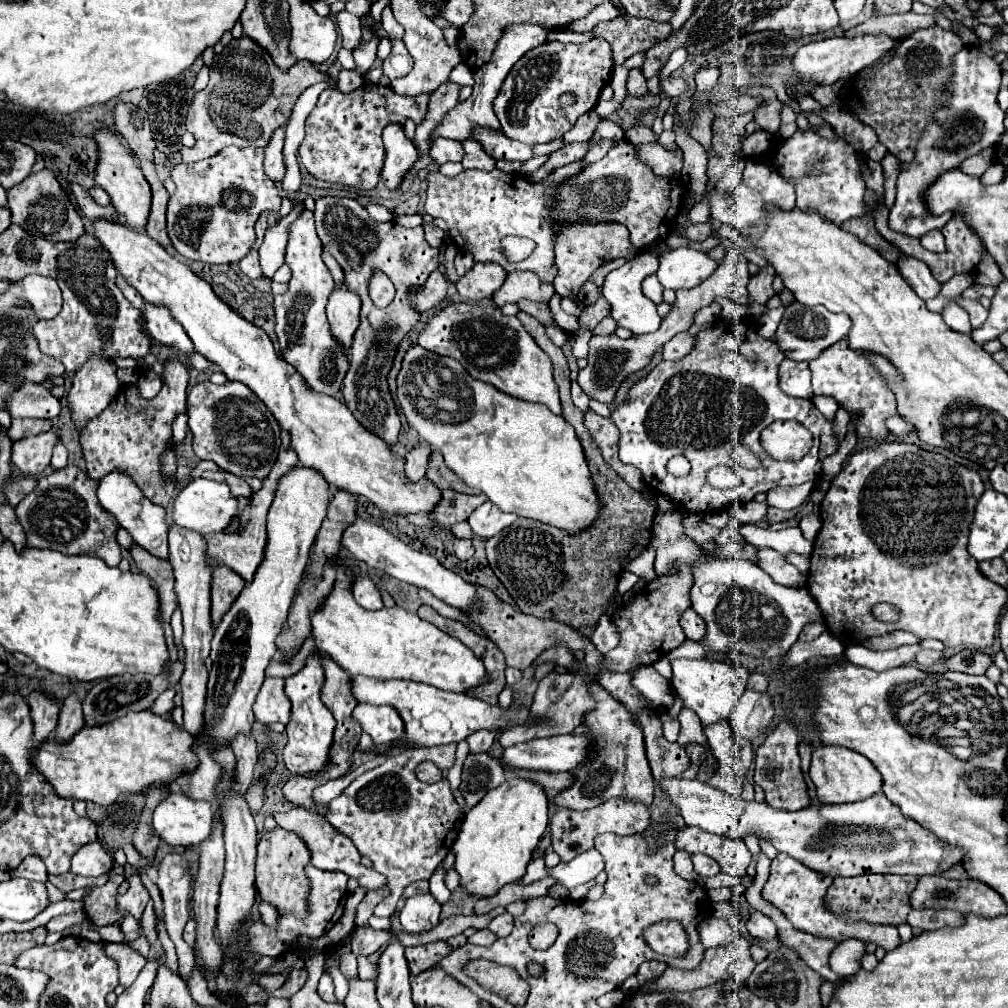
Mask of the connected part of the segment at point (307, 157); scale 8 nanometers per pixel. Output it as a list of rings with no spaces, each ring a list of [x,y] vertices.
[[[365,84],[349,94],[343,94],[337,88],[327,88],[307,116],[299,160],[307,172],[319,180],[371,190],[377,186],[383,168],[383,126],[389,122],[403,124],[407,118],[419,124],[421,116],[425,116],[427,100],[429,96],[397,96],[391,88],[381,84]]]

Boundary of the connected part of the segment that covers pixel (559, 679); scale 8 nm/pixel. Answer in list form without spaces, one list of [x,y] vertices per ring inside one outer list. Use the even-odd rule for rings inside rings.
[[[549,672],[541,682],[539,688],[535,692],[533,704],[529,708],[531,712],[531,720],[529,724],[517,724],[511,728],[505,728],[499,734],[499,744],[503,748],[519,744],[519,742],[529,742],[533,738],[543,738],[543,736],[557,736],[557,734],[571,734],[581,722],[583,722],[583,714],[589,712],[593,708],[593,698],[589,696],[585,678],[579,674],[557,674],[557,672]]]

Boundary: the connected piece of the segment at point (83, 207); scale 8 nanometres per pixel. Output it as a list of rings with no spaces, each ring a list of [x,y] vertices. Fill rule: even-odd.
[[[69,182],[69,190],[73,194],[73,198],[77,200],[77,206],[79,206],[79,212],[81,216],[85,218],[85,224],[91,224],[93,220],[99,220],[99,218],[109,218],[109,220],[117,220],[115,212],[113,212],[113,206],[109,208],[101,208],[93,202],[93,198],[89,196],[87,190],[83,190],[79,184],[75,182]]]

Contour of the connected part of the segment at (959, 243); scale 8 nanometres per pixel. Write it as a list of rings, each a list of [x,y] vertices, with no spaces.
[[[955,216],[941,230],[943,230],[943,236],[945,236],[945,246],[947,246],[947,250],[941,252],[941,254],[929,252],[929,250],[925,250],[919,244],[919,240],[913,240],[911,236],[901,236],[897,232],[889,232],[887,240],[891,244],[895,244],[901,252],[909,252],[909,256],[917,256],[917,260],[923,260],[925,264],[929,264],[929,268],[933,272],[933,278],[943,284],[943,282],[951,280],[953,276],[957,276],[957,274],[969,274],[969,272],[973,272],[977,268],[977,264],[981,262],[983,254],[985,254],[985,246],[983,246],[983,242],[969,228],[965,228],[965,222],[957,220]]]

